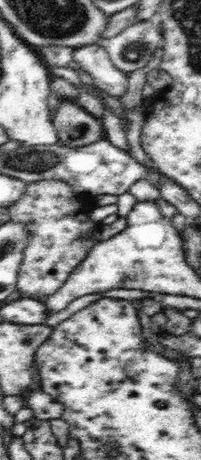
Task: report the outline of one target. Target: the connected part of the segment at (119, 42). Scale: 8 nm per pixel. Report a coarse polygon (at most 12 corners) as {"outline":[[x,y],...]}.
{"outline":[[135,22],[101,39],[121,72],[147,66],[163,48],[159,22]]}

